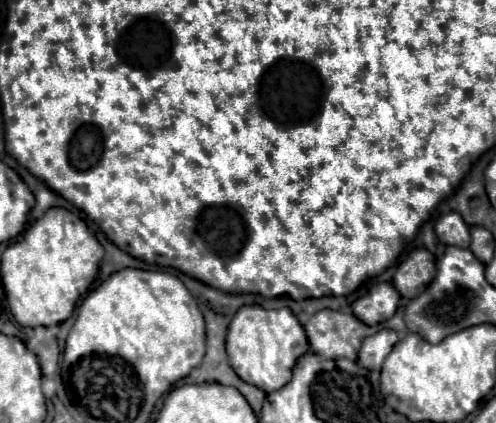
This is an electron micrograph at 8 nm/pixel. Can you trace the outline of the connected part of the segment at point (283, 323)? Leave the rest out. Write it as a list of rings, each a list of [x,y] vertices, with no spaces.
[[[246,305],[238,309],[228,327],[226,351],[232,369],[240,379],[270,393],[292,379],[292,367],[296,365],[296,359],[308,351],[308,339],[304,327],[288,307],[264,309],[260,305]]]

